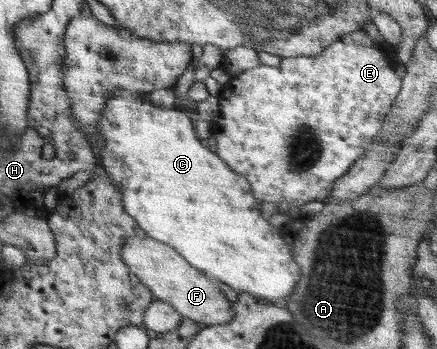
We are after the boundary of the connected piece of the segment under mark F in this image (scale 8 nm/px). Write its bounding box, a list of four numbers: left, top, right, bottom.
[120,238,233,324]

